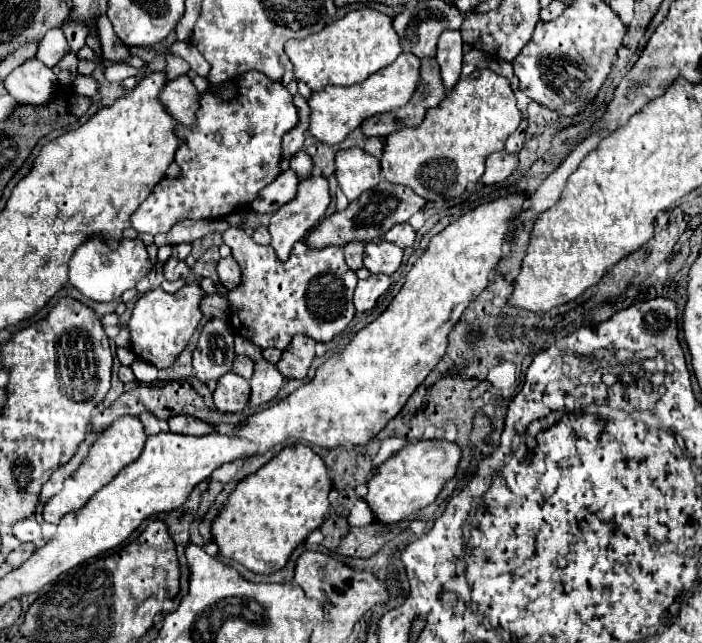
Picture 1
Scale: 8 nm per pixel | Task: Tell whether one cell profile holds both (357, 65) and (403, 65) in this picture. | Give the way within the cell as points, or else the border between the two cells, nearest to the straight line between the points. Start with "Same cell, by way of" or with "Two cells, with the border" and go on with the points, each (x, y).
Two cells, with the border (313, 91), (321, 90), (327, 85), (343, 87), (356, 85), (367, 79), (369, 75), (393, 63), (402, 52)

